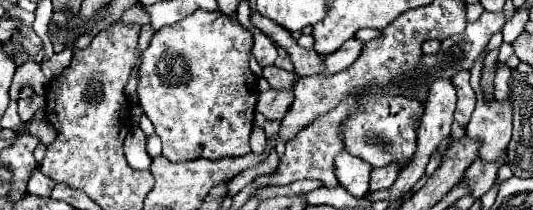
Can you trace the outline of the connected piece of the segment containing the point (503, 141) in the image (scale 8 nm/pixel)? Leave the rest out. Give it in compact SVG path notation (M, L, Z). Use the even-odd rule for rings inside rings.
M502 32L494 34L490 39L490 42L487 44L485 53L484 51L481 55L475 60L472 70L470 70L470 84L476 94L476 107L474 112L472 112L472 118L466 126L466 136L480 142L480 148L478 148L478 158L482 158L484 162L498 162L506 148L508 148L508 142L510 142L510 136L512 136L512 102L508 100L508 104L502 104L502 102L492 102L492 104L486 104L483 100L483 95L480 88L480 78L481 71L483 68L484 56L490 50L494 48L499 48L503 42Z

